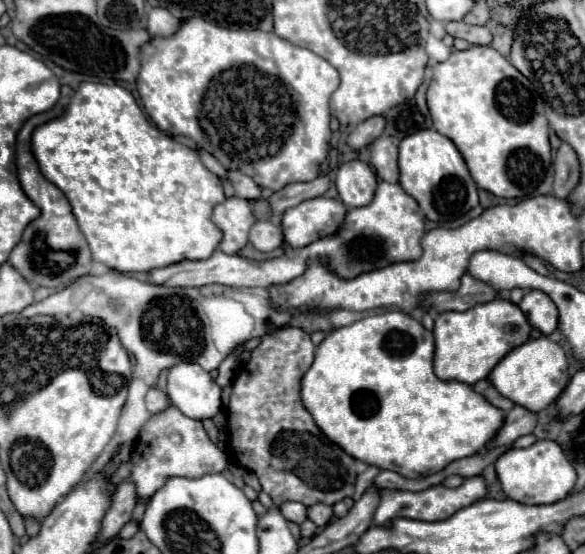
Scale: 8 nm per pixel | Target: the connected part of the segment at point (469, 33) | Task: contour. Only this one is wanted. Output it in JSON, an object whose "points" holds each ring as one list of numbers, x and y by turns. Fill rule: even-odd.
{"points":[[455,21,455,23,445,23,445,29,449,35,465,39,473,45,489,45,491,43,491,33,487,27,479,27,479,25,467,25,463,21]]}

